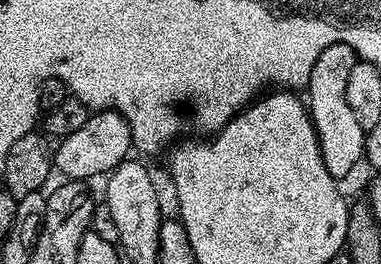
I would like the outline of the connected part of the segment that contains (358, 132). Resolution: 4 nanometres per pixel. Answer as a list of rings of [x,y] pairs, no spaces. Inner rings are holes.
[[[332,44],[324,49],[322,56],[316,57],[314,68],[310,70],[310,80],[306,87],[306,105],[312,115],[312,123],[318,136],[318,144],[322,152],[322,160],[326,164],[326,172],[337,180],[343,180],[352,169],[364,158],[364,135],[362,125],[346,100],[346,82],[350,70],[357,64],[354,48],[346,44]]]

